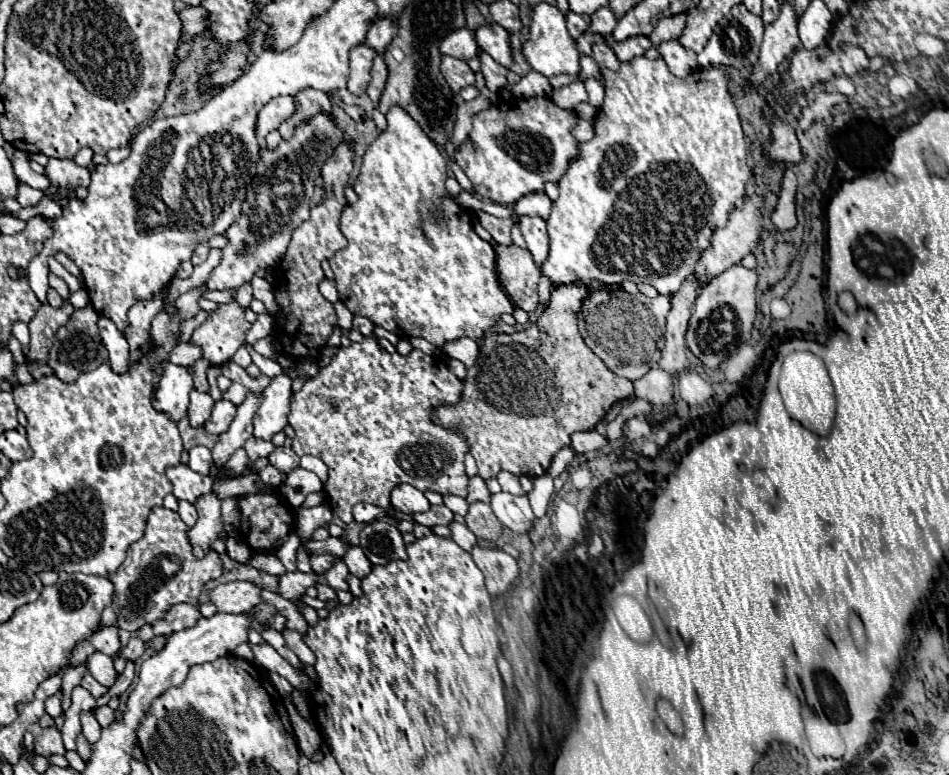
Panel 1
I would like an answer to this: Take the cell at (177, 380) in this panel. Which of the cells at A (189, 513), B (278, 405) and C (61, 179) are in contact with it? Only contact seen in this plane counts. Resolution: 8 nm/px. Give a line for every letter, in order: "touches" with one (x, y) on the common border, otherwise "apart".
A: apart
B: apart
C: apart

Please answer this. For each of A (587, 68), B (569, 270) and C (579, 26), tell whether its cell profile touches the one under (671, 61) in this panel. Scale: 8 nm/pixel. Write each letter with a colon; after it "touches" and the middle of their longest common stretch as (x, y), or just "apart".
A: apart
B: touches (673, 73)
C: apart

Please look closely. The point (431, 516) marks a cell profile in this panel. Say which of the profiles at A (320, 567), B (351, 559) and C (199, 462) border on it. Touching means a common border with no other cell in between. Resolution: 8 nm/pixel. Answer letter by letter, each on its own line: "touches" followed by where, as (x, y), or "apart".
A: apart
B: apart
C: apart

